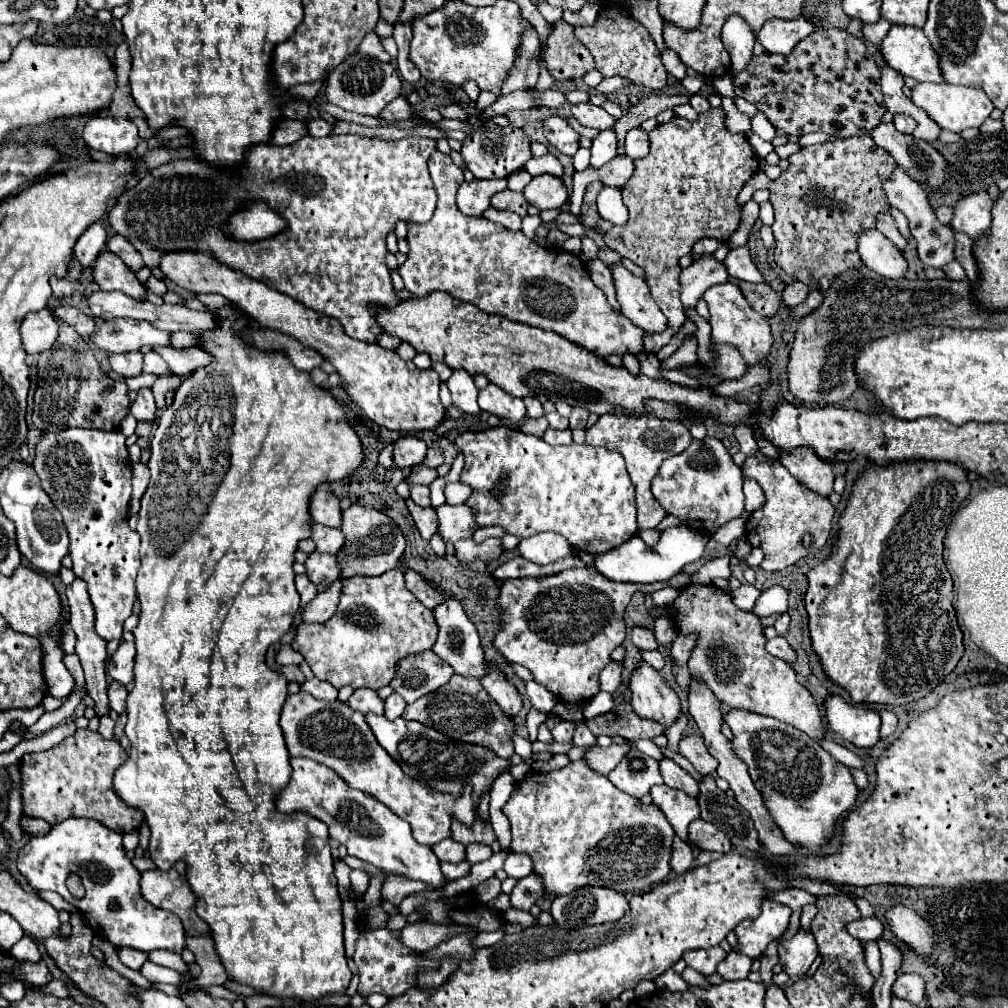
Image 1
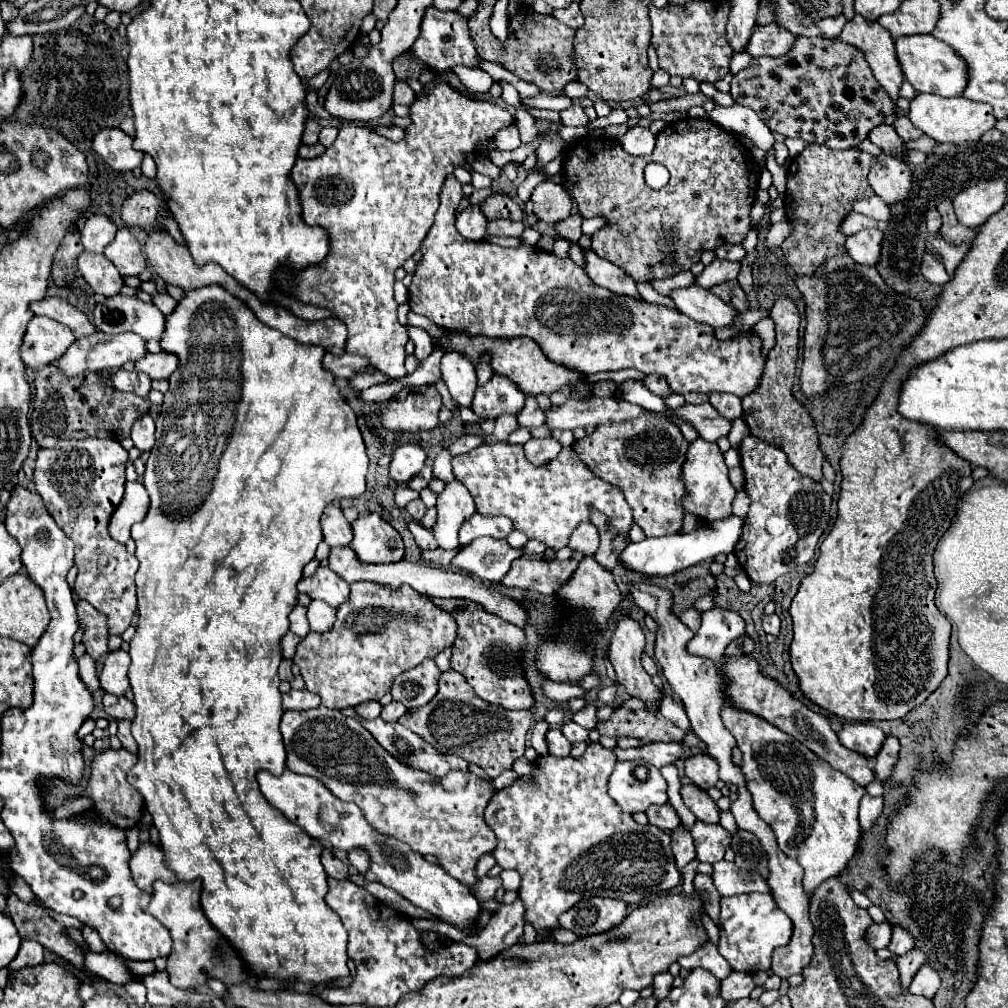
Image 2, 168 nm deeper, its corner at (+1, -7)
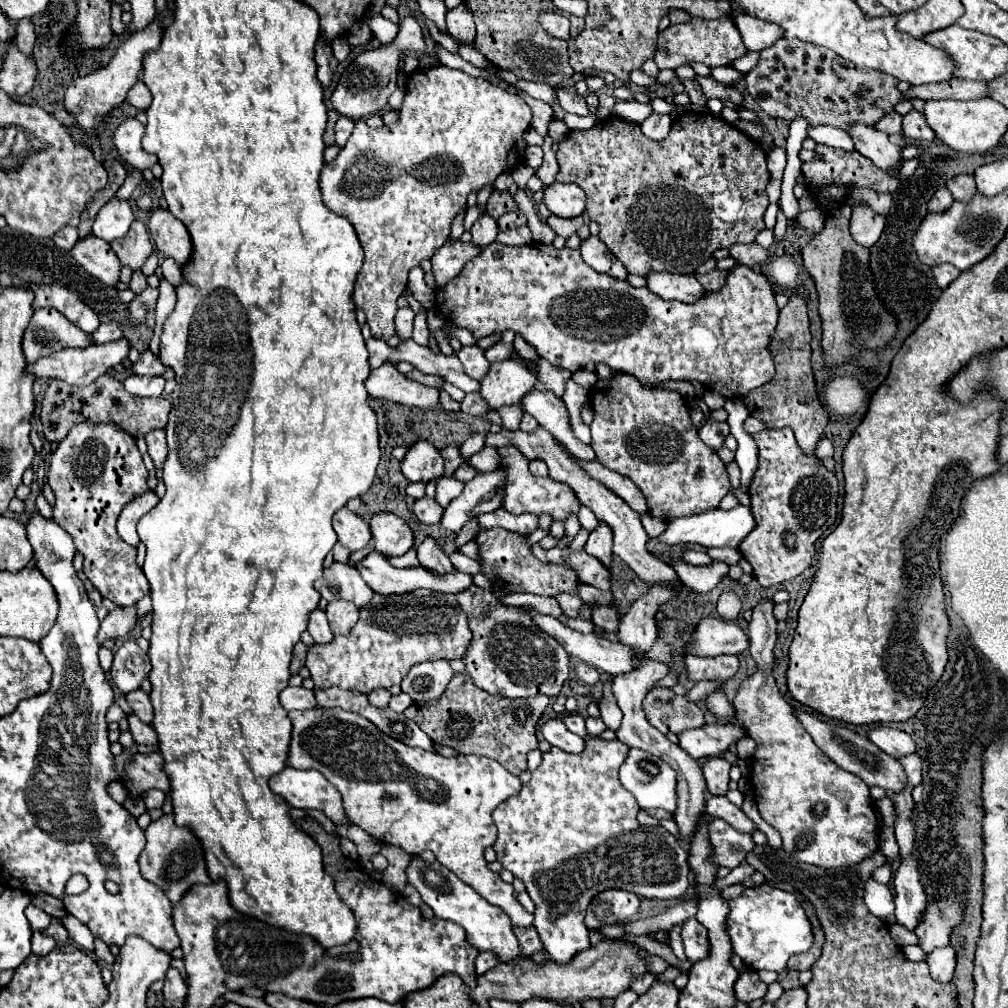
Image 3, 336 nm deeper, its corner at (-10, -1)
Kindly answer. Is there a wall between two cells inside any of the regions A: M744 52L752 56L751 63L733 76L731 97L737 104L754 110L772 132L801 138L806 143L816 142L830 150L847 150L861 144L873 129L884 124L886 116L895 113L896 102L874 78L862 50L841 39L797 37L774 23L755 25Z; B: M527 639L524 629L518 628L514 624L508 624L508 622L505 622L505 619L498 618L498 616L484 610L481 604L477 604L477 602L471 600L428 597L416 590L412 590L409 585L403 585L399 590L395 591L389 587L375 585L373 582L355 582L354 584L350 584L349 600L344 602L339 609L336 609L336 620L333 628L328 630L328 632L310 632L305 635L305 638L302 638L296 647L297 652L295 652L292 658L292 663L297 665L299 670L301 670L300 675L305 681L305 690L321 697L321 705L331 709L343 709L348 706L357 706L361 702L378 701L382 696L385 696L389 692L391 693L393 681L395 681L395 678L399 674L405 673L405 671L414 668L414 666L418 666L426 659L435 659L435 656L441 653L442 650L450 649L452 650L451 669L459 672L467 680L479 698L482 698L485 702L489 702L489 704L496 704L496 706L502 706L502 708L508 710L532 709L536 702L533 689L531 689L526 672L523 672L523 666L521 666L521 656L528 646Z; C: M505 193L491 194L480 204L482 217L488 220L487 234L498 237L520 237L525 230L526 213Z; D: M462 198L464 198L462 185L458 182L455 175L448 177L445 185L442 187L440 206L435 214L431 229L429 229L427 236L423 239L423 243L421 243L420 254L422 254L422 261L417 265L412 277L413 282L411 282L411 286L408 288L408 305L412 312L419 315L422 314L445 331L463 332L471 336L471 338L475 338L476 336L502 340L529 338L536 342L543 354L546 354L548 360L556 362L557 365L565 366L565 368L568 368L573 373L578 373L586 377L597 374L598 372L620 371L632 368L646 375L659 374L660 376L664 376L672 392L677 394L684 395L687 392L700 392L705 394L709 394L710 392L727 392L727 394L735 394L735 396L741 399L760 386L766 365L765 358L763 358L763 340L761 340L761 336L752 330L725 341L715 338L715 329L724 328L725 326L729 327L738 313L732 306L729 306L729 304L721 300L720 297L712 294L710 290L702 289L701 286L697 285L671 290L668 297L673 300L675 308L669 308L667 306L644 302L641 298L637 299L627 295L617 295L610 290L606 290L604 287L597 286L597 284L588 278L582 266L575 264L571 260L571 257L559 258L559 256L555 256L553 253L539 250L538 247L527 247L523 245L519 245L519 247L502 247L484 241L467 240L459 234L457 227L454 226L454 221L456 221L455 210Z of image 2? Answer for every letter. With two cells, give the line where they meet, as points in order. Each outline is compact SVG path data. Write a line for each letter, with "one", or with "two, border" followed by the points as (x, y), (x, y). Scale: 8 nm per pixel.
A: two, border (797, 37), (786, 52), (781, 55), (758, 55), (752, 57)
B: two, border (430, 597), (435, 604), (453, 618), (455, 623), (457, 631), (450, 649)
C: two, border (488, 221), (497, 218), (523, 221)
D: two, border (674, 308), (696, 321), (710, 325), (714, 329)

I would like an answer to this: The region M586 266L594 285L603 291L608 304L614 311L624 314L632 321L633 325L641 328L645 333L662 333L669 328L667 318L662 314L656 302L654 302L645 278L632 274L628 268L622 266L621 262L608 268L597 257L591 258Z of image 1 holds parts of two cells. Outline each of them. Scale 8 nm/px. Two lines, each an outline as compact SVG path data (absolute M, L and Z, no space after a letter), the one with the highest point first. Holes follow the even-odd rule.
M597 257L591 258L586 266L594 285L603 291L610 307L612 307L614 311L617 311L617 313L621 313L621 307L619 307L618 304L611 268L608 268L608 266Z
M621 262L611 267L621 314L645 333L662 333L669 328L667 318L654 302L645 278L637 277Z

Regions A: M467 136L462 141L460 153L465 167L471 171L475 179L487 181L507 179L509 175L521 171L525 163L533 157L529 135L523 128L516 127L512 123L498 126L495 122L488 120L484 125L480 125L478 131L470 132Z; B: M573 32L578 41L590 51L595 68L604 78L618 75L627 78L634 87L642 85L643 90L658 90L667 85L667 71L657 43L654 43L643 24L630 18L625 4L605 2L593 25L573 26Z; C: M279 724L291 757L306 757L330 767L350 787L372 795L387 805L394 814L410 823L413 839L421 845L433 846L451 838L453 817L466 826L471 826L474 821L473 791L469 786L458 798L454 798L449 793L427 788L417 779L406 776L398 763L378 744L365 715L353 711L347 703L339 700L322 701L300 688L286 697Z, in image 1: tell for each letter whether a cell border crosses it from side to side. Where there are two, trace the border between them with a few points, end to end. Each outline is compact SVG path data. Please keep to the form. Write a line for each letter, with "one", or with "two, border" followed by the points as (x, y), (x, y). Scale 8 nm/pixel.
A: one
B: one
C: one

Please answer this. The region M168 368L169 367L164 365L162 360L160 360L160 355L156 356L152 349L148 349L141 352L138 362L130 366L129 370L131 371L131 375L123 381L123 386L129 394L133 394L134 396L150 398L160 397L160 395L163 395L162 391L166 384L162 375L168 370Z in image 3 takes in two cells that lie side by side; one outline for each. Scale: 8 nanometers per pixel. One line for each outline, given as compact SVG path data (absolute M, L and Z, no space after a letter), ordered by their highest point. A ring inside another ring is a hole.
M148 349L140 353L138 362L131 365L129 370L133 374L144 375L163 375L168 370L168 366L164 365L160 360L160 355L154 354L152 349Z
M133 374L123 381L123 386L129 394L141 397L160 397L166 382L162 375L144 375Z

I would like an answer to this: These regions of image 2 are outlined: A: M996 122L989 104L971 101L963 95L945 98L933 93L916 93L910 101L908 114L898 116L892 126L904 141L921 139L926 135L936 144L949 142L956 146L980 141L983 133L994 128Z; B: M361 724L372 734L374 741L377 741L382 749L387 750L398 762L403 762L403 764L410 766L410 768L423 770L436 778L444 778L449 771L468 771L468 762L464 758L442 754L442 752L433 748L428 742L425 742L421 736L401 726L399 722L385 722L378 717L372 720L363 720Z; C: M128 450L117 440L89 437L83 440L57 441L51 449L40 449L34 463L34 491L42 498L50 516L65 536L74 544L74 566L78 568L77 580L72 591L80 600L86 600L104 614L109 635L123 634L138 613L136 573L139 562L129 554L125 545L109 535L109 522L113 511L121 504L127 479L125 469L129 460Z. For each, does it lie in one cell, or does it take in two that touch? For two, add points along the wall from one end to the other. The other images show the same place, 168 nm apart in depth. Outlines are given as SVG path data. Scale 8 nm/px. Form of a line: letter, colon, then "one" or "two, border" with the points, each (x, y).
A: two, border (905, 115), (914, 125), (924, 134)
B: one
C: one

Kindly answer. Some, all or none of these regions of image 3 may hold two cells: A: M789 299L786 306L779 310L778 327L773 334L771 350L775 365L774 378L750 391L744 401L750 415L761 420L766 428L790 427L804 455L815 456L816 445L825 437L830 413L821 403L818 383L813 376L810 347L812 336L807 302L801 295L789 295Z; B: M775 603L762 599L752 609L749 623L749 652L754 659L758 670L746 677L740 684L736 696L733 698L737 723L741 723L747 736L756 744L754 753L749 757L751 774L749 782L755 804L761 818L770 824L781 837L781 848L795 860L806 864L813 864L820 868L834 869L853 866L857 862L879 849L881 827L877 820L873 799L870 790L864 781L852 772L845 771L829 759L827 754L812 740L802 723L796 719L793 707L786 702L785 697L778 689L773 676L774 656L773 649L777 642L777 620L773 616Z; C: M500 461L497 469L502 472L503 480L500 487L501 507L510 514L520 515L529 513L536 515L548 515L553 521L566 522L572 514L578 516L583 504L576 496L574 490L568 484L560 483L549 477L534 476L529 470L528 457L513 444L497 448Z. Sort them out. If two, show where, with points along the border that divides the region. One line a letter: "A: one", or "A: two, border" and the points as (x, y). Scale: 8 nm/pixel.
A: one
B: one
C: one

